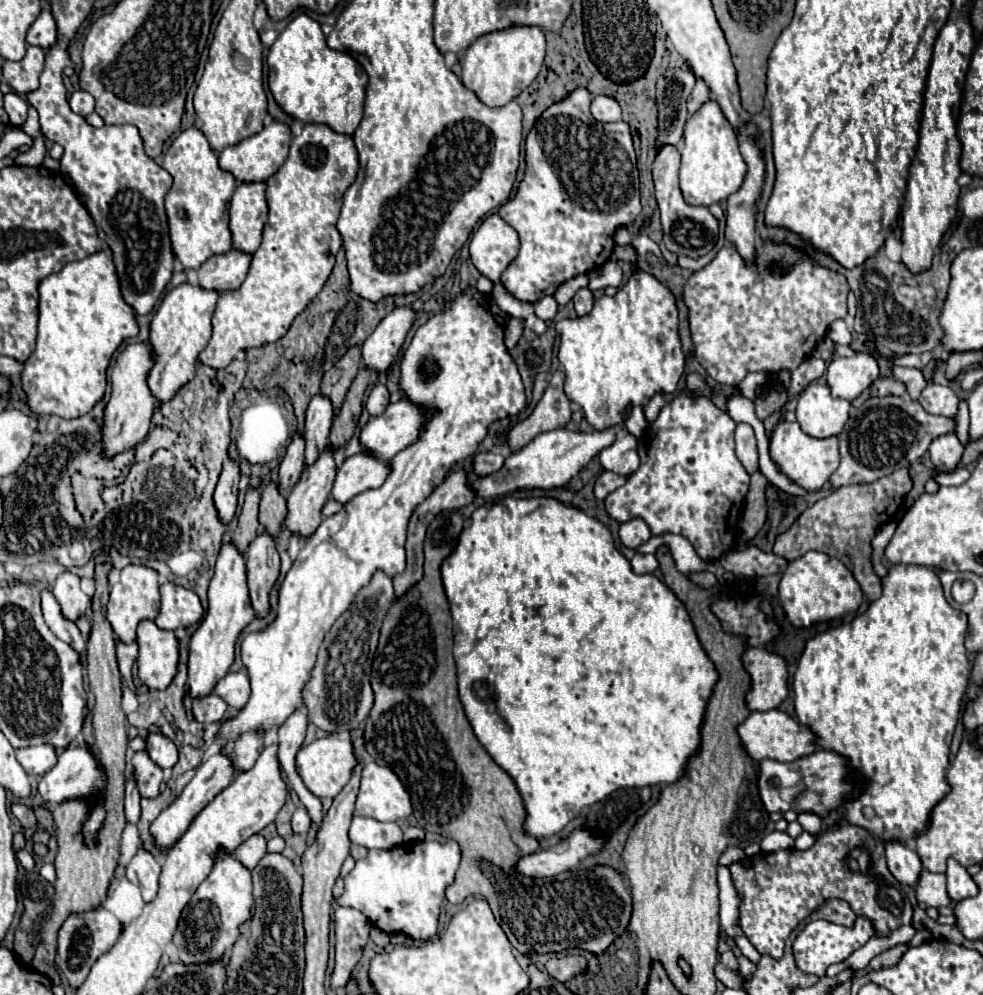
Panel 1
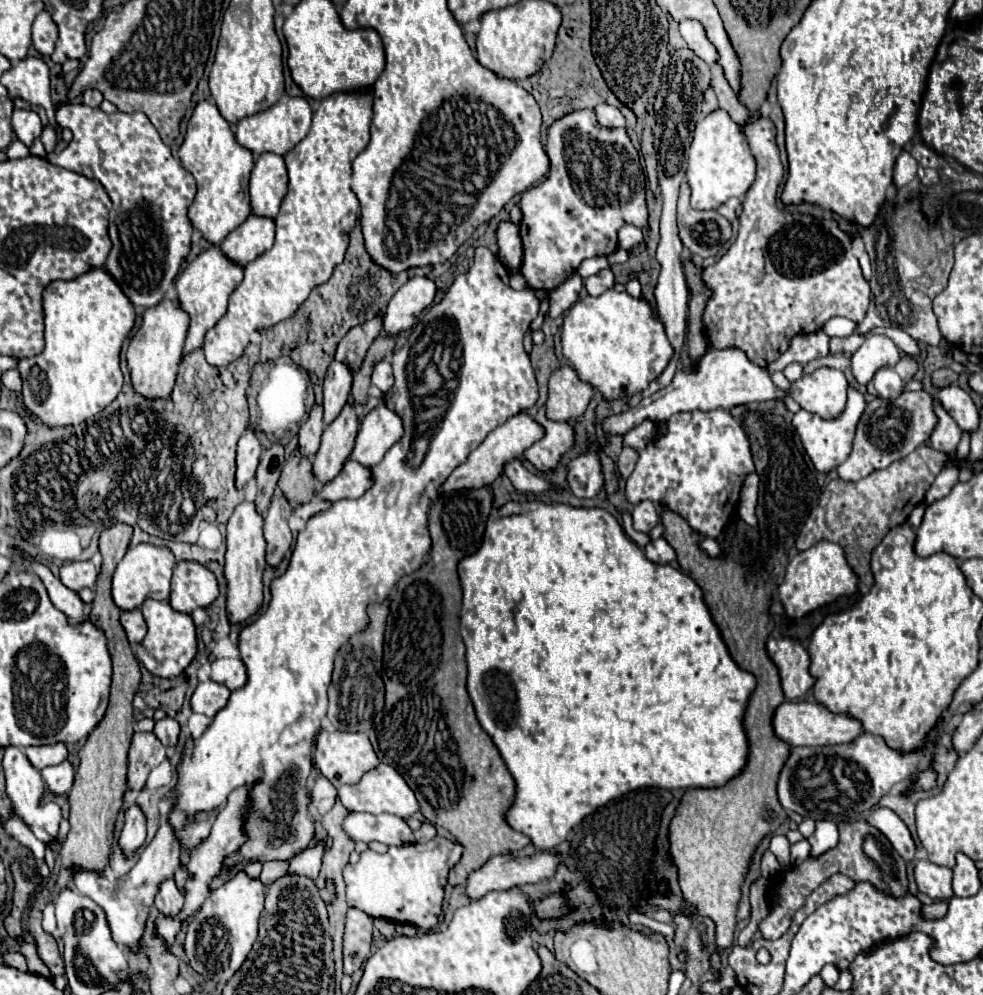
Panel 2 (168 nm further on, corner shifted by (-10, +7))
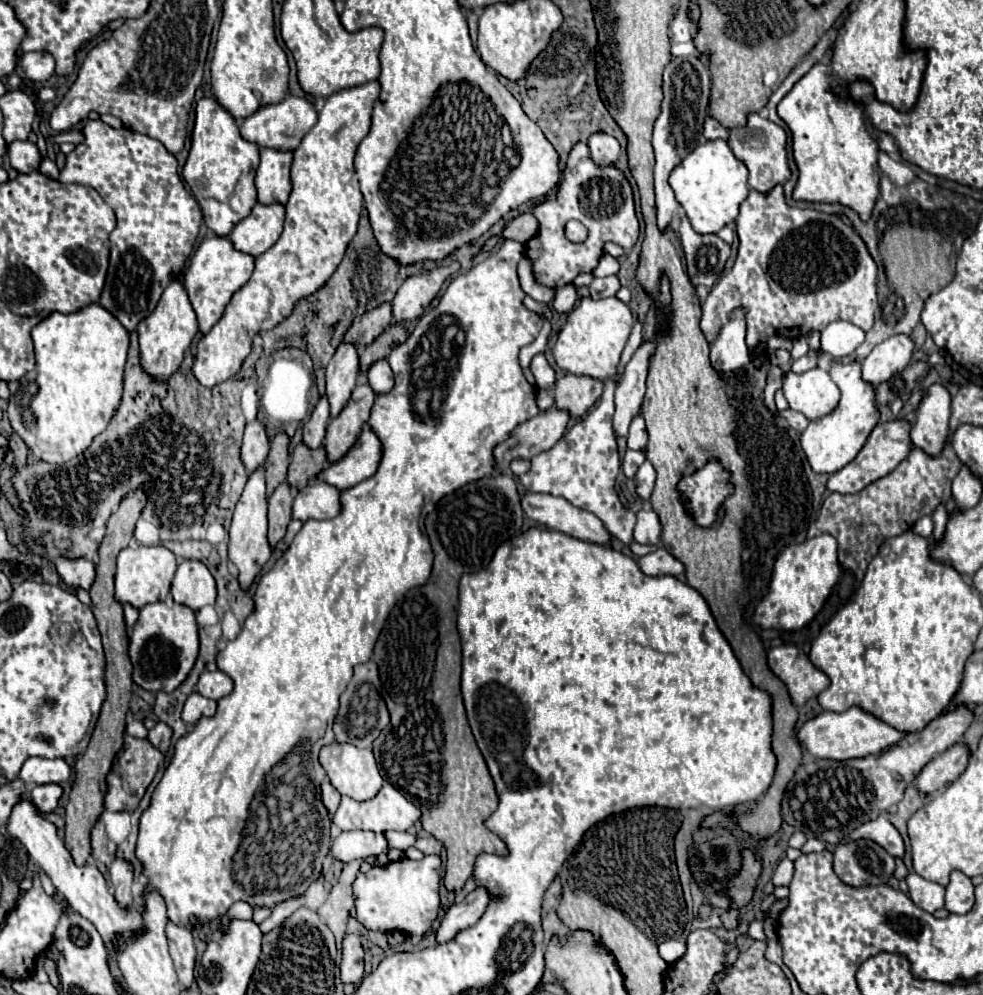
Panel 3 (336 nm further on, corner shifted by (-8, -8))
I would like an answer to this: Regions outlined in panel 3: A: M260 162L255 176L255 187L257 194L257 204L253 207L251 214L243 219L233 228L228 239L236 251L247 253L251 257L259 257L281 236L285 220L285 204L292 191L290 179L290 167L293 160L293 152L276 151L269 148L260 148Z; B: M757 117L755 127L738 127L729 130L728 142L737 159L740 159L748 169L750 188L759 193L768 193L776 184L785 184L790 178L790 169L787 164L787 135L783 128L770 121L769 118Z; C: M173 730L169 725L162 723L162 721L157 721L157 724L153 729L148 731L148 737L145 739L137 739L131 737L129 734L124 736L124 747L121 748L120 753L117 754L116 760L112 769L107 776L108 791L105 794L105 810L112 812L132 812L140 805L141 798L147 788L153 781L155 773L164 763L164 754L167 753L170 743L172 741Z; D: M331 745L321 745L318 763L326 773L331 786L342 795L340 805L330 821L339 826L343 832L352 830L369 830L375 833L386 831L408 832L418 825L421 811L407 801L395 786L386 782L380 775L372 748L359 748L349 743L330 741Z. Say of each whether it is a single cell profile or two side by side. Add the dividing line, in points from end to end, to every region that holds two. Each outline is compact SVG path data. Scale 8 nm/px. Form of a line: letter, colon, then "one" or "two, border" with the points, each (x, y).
A: two, border (257, 202), (263, 205), (279, 202), (284, 206)
B: one
C: two, border (145, 738), (154, 746), (163, 754)
D: two, border (385, 781), (377, 792), (366, 800), (360, 801), (346, 795), (342, 796)

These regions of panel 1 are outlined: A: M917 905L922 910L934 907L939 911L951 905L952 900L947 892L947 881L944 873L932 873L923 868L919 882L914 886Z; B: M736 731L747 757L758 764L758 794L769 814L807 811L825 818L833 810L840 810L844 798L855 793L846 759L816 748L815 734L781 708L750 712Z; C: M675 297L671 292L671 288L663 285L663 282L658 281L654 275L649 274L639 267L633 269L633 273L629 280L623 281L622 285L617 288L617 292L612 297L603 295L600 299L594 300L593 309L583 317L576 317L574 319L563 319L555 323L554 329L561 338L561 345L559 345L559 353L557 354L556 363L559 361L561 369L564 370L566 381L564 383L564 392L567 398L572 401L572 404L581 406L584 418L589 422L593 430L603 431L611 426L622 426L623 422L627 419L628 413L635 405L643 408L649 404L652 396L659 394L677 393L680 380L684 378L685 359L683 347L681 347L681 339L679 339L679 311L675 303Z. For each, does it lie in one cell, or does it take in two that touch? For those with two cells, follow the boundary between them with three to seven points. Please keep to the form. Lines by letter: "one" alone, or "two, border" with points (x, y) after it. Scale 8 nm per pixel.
A: one
B: two, border (816, 749), (809, 754), (799, 756), (790, 761), (765, 758), (757, 763)
C: one

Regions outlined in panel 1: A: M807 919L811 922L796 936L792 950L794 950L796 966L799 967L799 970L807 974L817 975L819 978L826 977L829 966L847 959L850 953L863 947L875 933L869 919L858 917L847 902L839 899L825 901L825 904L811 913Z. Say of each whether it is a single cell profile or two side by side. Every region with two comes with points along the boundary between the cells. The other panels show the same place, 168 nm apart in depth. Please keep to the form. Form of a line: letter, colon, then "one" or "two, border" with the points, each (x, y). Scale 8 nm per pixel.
A: two, border (857, 916), (850, 927), (821, 918), (811, 921)

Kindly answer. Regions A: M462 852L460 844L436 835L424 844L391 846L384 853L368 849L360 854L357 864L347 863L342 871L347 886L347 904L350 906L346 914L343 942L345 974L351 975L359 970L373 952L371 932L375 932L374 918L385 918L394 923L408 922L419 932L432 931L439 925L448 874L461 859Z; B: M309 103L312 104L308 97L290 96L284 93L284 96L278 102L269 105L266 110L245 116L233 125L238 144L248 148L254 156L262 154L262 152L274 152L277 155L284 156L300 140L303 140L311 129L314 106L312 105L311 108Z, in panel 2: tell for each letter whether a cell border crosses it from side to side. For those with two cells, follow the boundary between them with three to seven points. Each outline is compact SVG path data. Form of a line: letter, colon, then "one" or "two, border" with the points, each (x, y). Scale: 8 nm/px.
A: two, border (349, 907), (356, 907), (373, 918)
B: one

